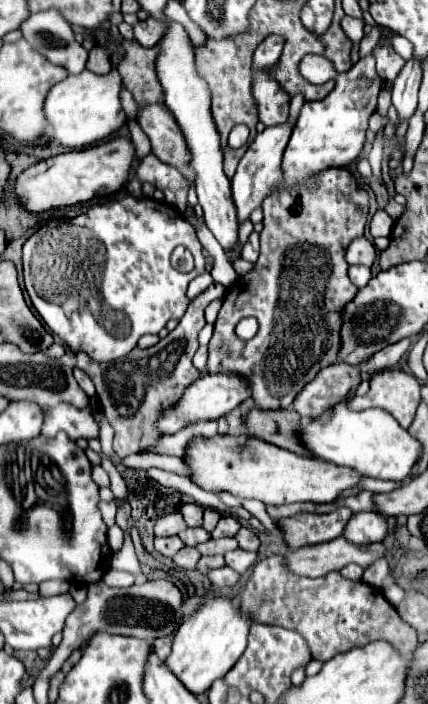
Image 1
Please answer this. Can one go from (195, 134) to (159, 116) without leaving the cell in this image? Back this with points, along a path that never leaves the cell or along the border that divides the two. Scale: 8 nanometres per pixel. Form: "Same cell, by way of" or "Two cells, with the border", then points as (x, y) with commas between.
Two cells, with the border (164, 104), (183, 130), (183, 135), (191, 150), (191, 165), (196, 173), (197, 203)

